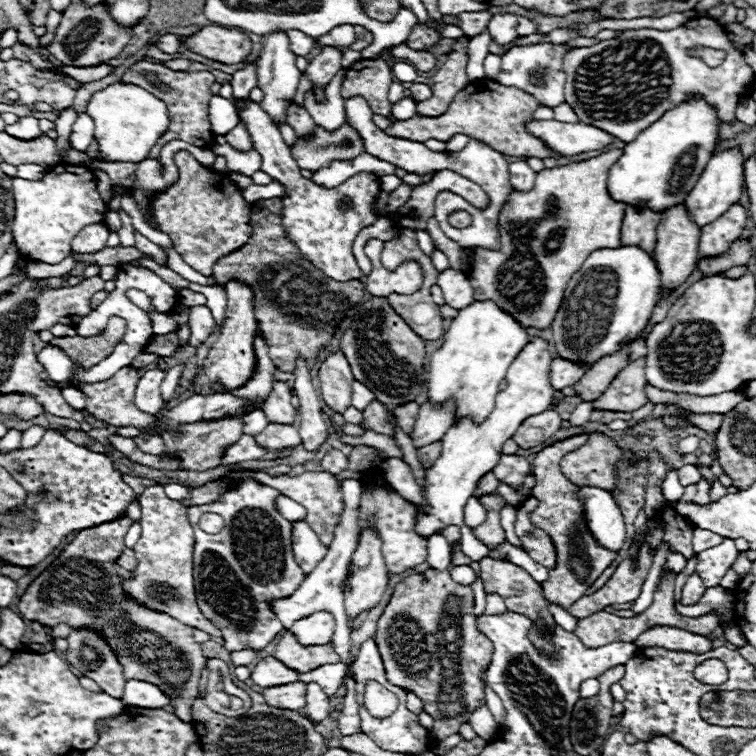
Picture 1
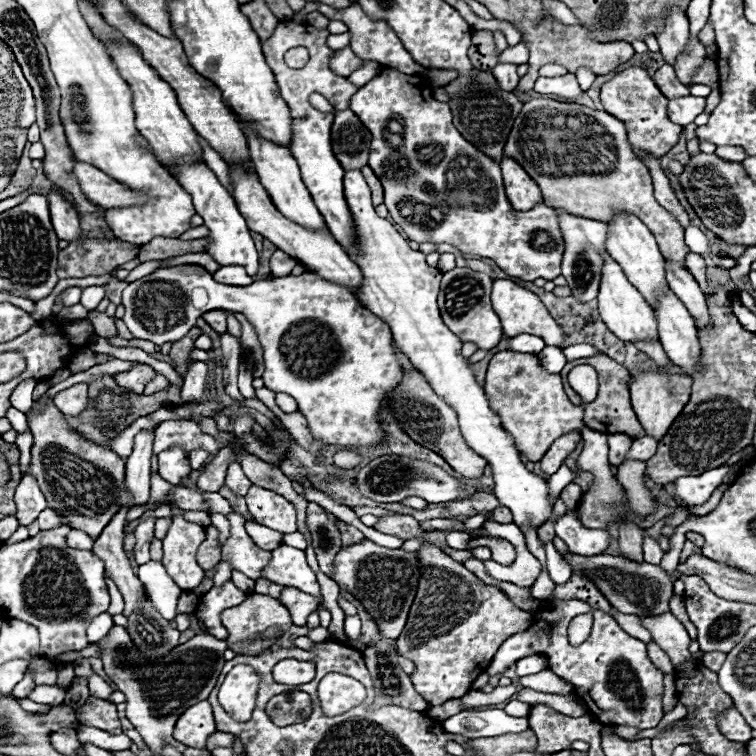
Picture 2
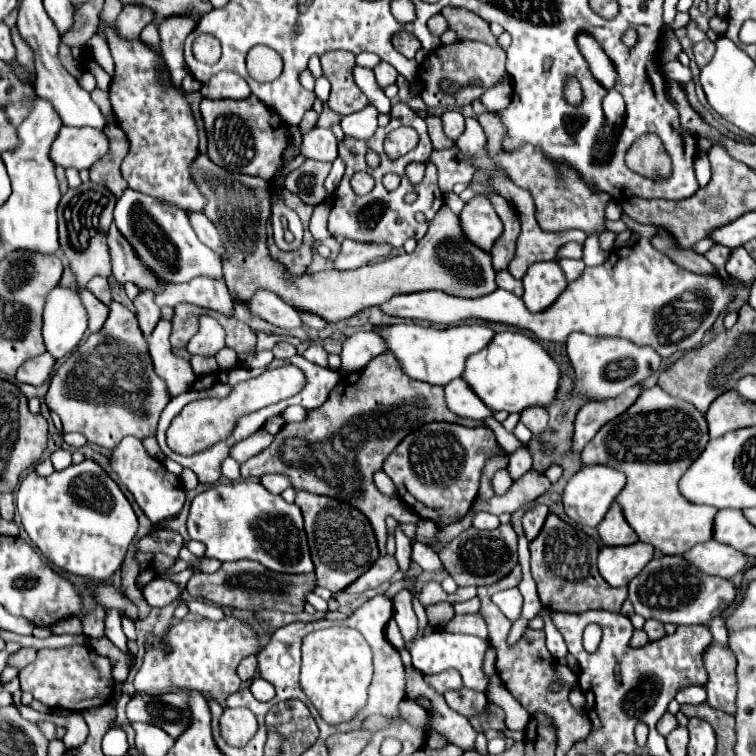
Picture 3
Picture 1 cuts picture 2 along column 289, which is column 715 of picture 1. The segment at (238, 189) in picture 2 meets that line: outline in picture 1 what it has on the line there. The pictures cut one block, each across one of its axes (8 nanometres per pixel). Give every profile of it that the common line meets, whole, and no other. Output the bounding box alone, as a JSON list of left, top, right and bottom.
[700,204,746,258]

